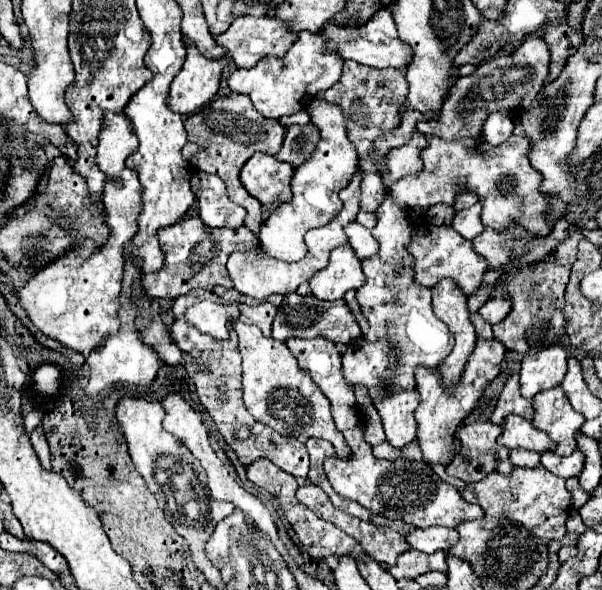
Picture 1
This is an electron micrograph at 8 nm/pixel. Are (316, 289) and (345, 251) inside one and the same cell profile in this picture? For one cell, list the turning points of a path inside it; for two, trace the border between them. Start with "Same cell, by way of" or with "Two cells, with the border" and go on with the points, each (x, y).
Same cell, by way of (331, 269)

